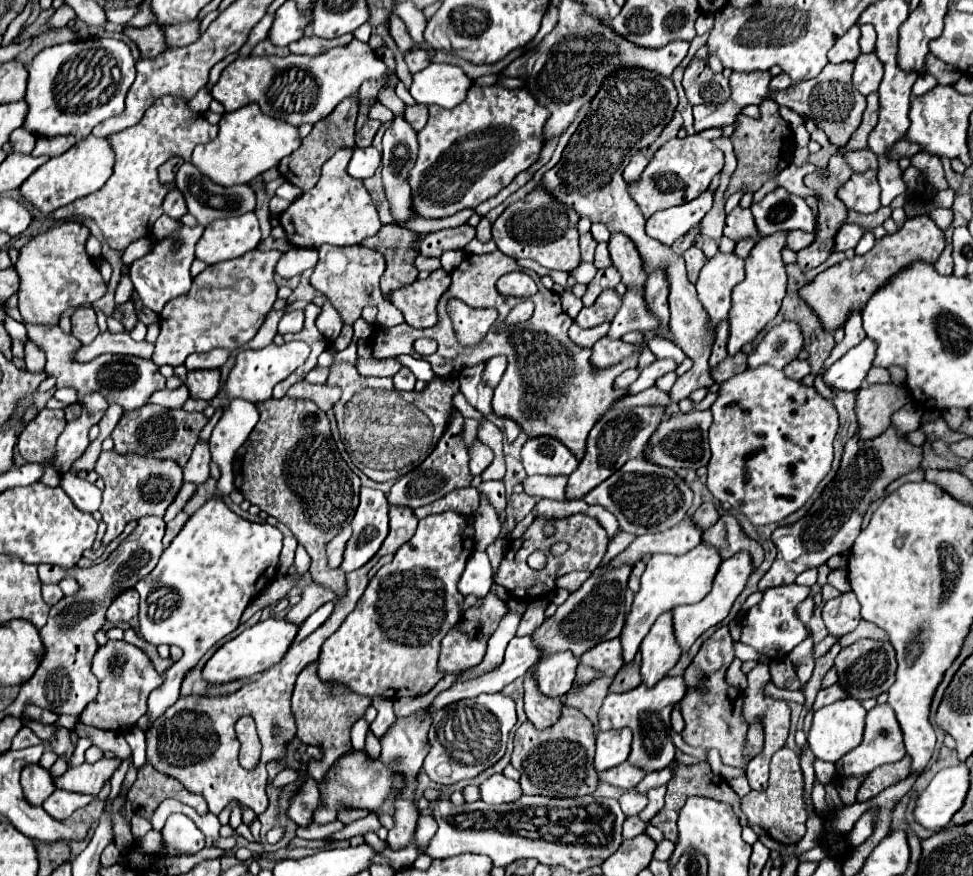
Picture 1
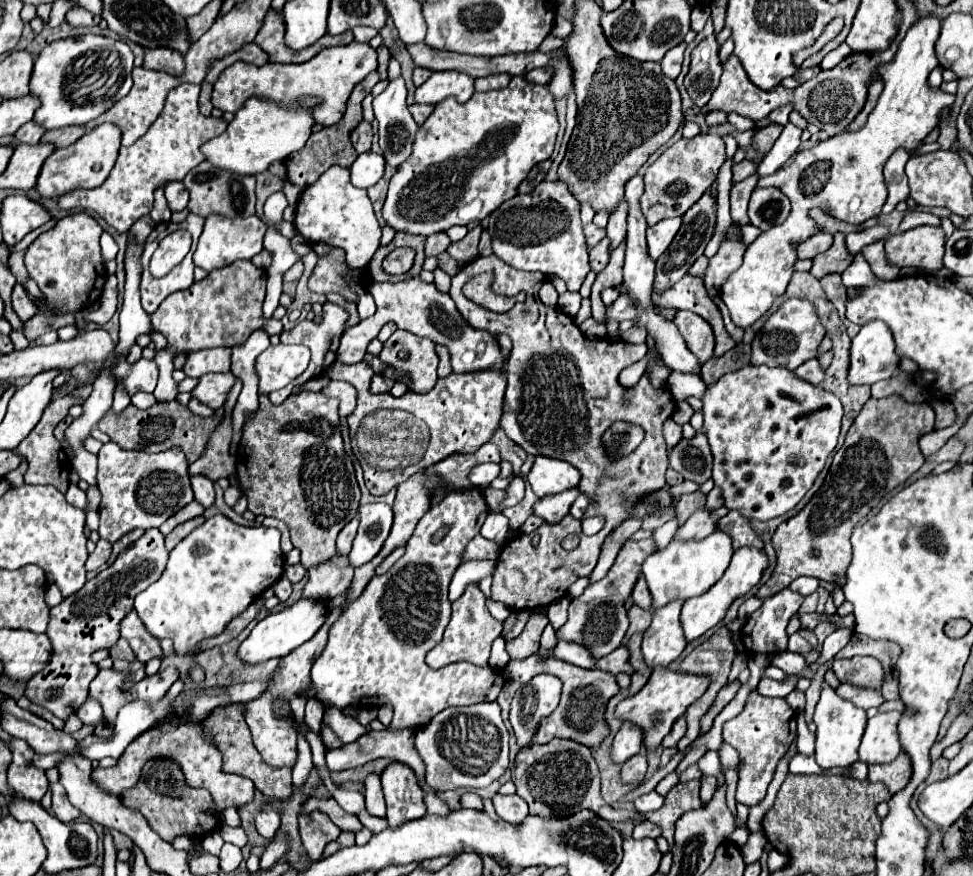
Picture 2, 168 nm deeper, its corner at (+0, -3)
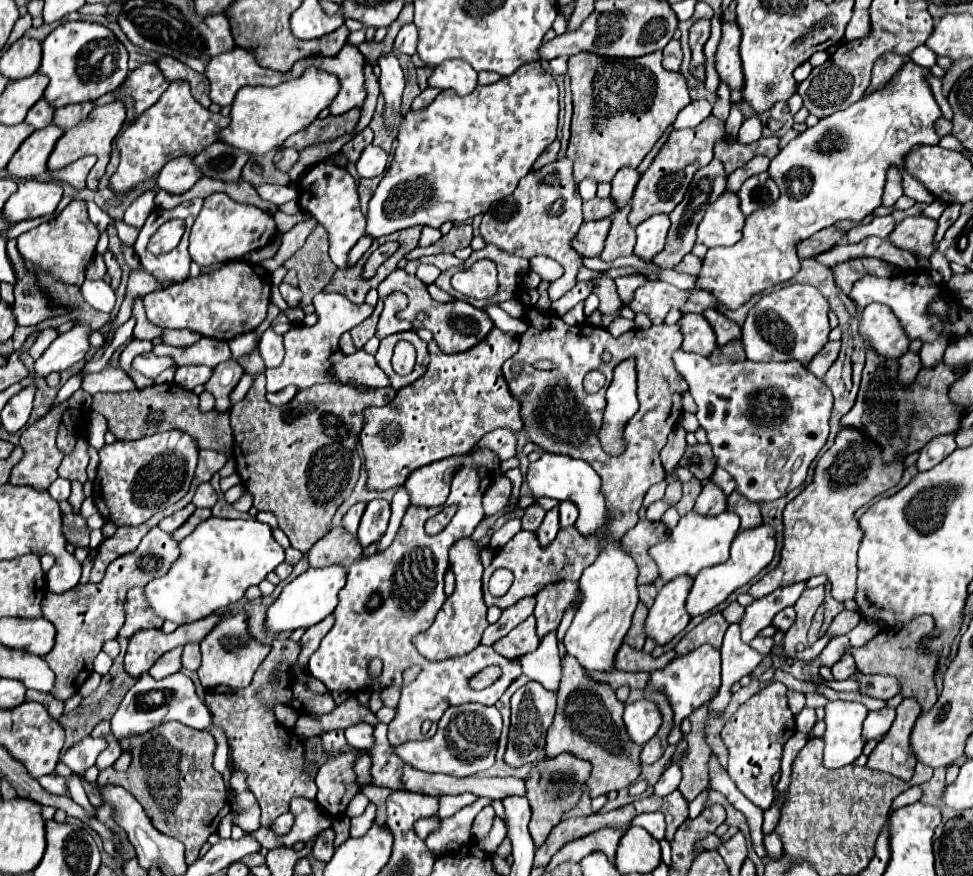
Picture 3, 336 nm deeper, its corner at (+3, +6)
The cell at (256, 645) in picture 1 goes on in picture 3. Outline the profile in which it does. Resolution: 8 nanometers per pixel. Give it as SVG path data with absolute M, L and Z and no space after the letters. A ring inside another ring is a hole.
M330 564L326 568L308 568L304 574L286 584L278 600L270 606L266 616L266 630L278 634L318 624L338 606L338 592L344 588L344 584L346 584L346 570L340 564Z

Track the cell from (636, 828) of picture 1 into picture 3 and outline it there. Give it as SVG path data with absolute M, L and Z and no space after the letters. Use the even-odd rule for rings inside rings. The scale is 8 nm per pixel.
M652 812L652 814L638 814L634 820L632 820L634 826L642 826L644 830L648 830L650 836L654 836L656 840L662 840L664 838L664 832L666 832L666 822L664 822L664 816L660 812Z

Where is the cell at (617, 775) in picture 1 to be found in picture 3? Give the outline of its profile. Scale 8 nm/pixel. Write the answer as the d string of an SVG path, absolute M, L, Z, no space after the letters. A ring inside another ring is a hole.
M654 736L652 740L648 740L648 742L644 744L640 760L642 760L642 764L654 764L656 760L662 758L662 754L664 754L664 748L662 748L662 744L660 744L660 738Z

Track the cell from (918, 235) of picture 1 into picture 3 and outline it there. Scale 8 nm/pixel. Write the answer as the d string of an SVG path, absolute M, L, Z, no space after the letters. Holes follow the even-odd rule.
M910 216L904 218L890 234L890 242L896 248L908 250L912 254L920 254L930 258L934 252L934 232L936 232L936 220L928 216Z

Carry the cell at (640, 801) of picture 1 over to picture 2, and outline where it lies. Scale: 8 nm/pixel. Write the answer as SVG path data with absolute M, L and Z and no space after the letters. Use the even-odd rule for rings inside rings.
M651 791L651 793L647 793L647 795L637 797L637 799L633 801L633 805L635 805L635 809L637 809L637 811L641 811L641 813L657 811L657 809L663 805L663 797L661 797L659 793Z

